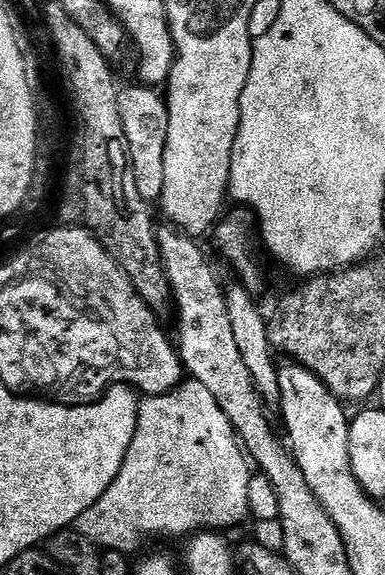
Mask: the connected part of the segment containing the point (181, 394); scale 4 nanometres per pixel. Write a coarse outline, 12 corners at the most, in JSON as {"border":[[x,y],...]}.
{"border":[[204,385],[147,396],[117,480],[75,530],[147,535],[249,518],[252,467]]}

